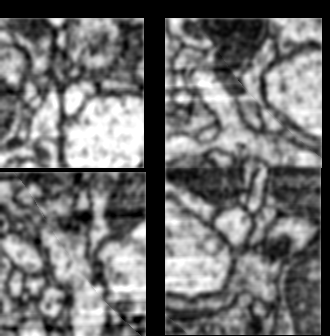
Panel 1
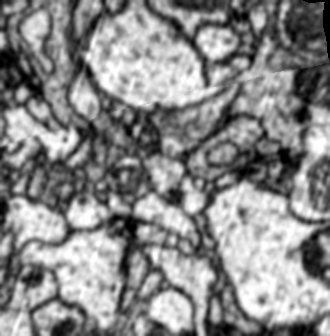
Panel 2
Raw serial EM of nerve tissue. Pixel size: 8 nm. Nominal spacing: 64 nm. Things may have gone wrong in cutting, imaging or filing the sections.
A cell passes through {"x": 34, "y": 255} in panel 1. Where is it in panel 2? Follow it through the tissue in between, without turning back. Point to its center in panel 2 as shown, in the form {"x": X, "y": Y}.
{"x": 152, "y": 208}

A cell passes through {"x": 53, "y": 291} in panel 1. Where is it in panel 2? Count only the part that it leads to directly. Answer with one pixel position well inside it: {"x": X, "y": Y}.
{"x": 195, "y": 275}

